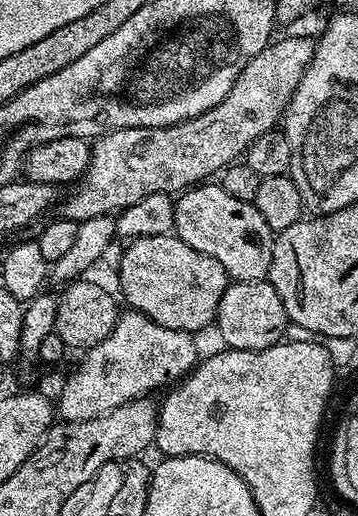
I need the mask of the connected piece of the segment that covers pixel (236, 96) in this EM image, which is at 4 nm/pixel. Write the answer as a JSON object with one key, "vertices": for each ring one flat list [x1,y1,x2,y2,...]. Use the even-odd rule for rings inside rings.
{"vertices":[[288,35,285,39,278,39,269,42,268,46,262,49,262,53,258,53,258,57,254,57,245,65,221,103,214,105,214,109,202,113,196,119,187,119,175,123,172,127,123,127,99,136,91,144,92,156,87,169,78,180,78,186,75,188,77,191,61,205,59,218,73,219,81,224,99,215,124,211,128,206,141,201,144,195,166,194,172,197,187,191,189,187,197,186,201,181,211,180,231,163,237,162,253,141,262,137,262,133,273,130,281,122,290,97,294,89,298,89,298,81,302,81,302,73,308,68,316,52,315,38]]}

